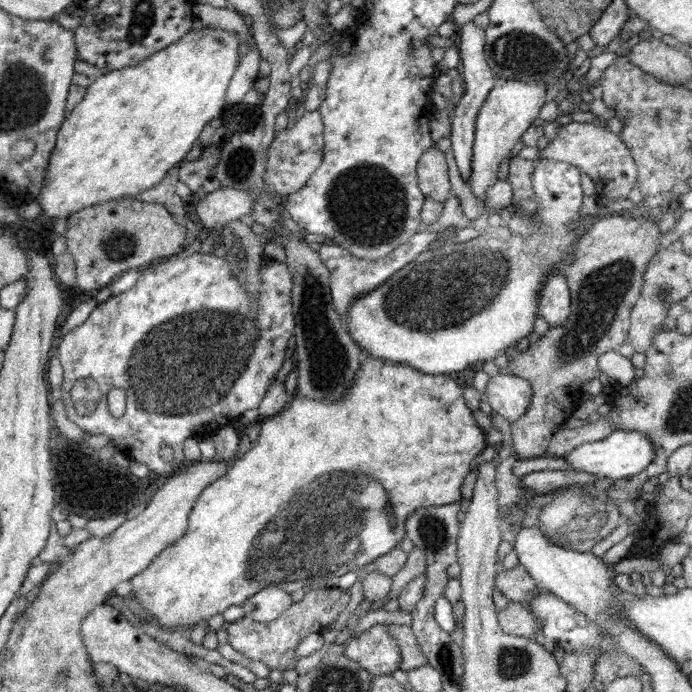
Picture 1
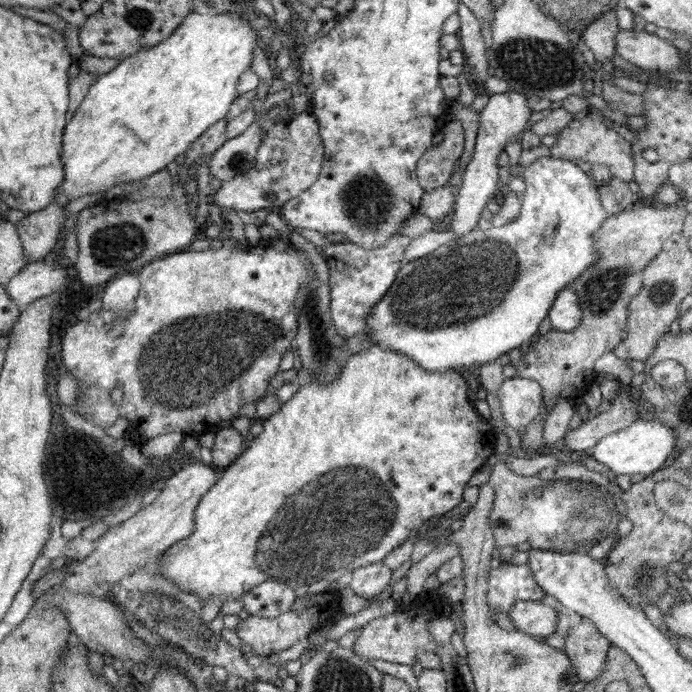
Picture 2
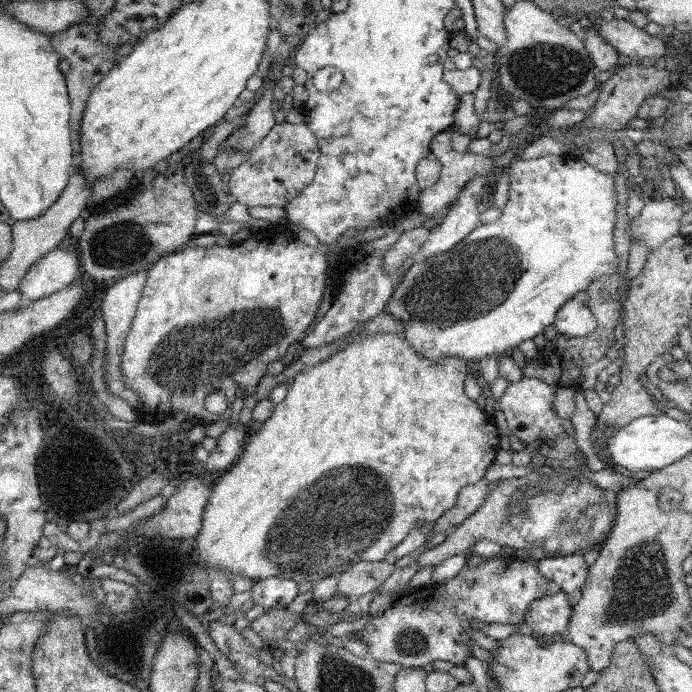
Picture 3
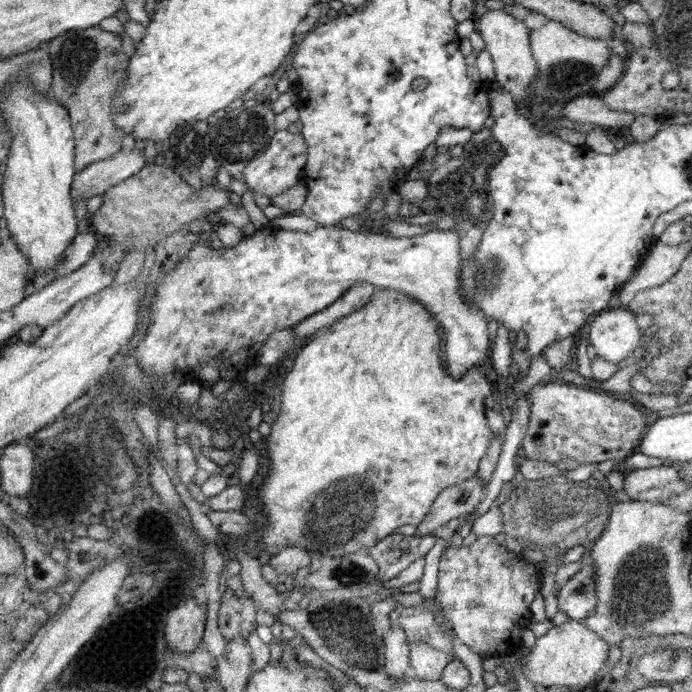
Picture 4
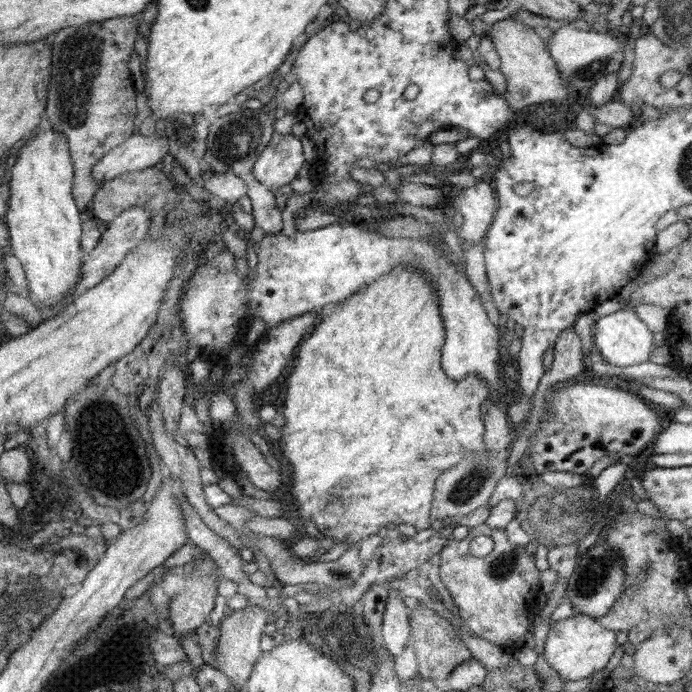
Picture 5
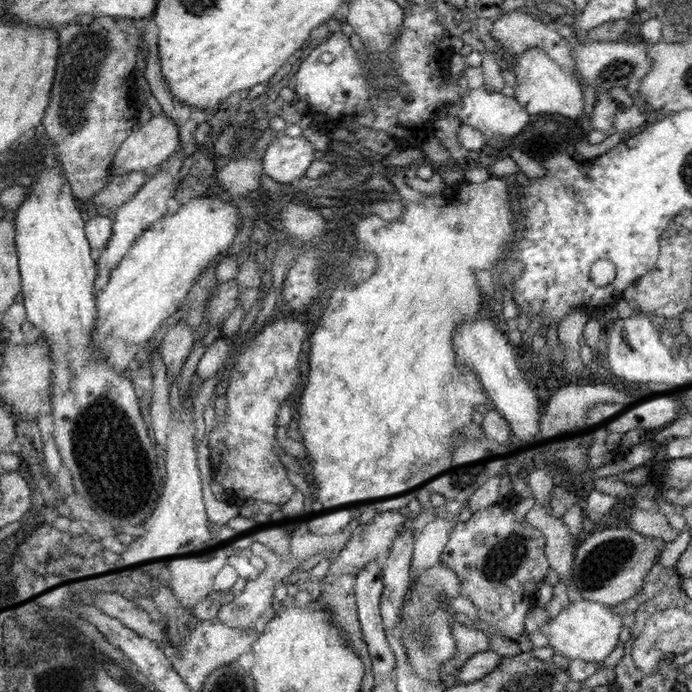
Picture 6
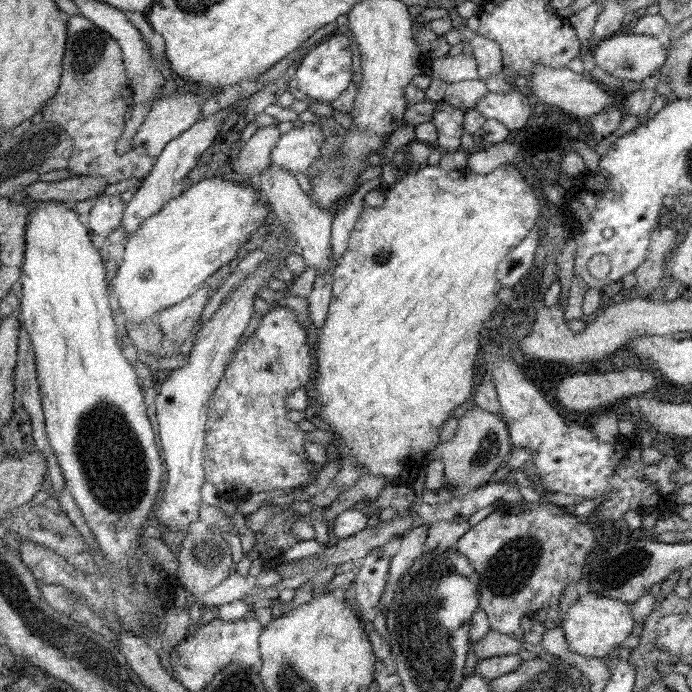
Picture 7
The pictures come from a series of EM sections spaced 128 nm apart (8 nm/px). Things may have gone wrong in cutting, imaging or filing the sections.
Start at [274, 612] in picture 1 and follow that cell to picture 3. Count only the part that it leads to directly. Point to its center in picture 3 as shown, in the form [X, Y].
[274, 593]

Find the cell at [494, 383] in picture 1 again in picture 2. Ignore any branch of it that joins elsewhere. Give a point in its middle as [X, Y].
[522, 400]

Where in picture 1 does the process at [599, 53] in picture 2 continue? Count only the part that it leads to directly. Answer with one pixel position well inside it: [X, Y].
[613, 20]

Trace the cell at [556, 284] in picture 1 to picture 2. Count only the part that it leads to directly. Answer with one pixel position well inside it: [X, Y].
[565, 316]

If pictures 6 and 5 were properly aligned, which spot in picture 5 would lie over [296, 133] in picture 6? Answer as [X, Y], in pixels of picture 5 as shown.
[295, 129]

